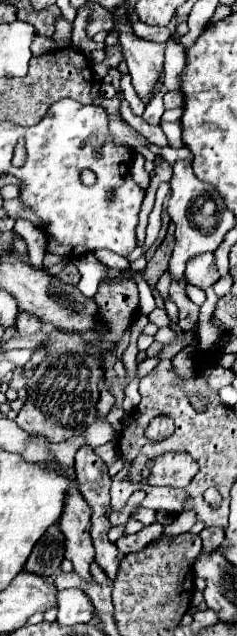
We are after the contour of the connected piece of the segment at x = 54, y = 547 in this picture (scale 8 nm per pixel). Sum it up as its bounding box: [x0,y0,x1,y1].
[24,525,64,577]

